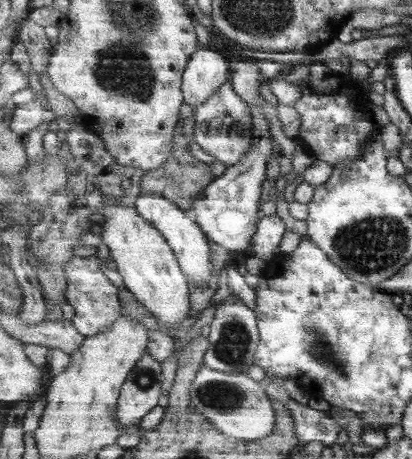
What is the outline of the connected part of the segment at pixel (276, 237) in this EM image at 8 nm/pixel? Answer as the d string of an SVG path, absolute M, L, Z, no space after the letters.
M277 215L266 216L260 220L249 256L270 260L279 250L279 246L288 231L286 222Z

